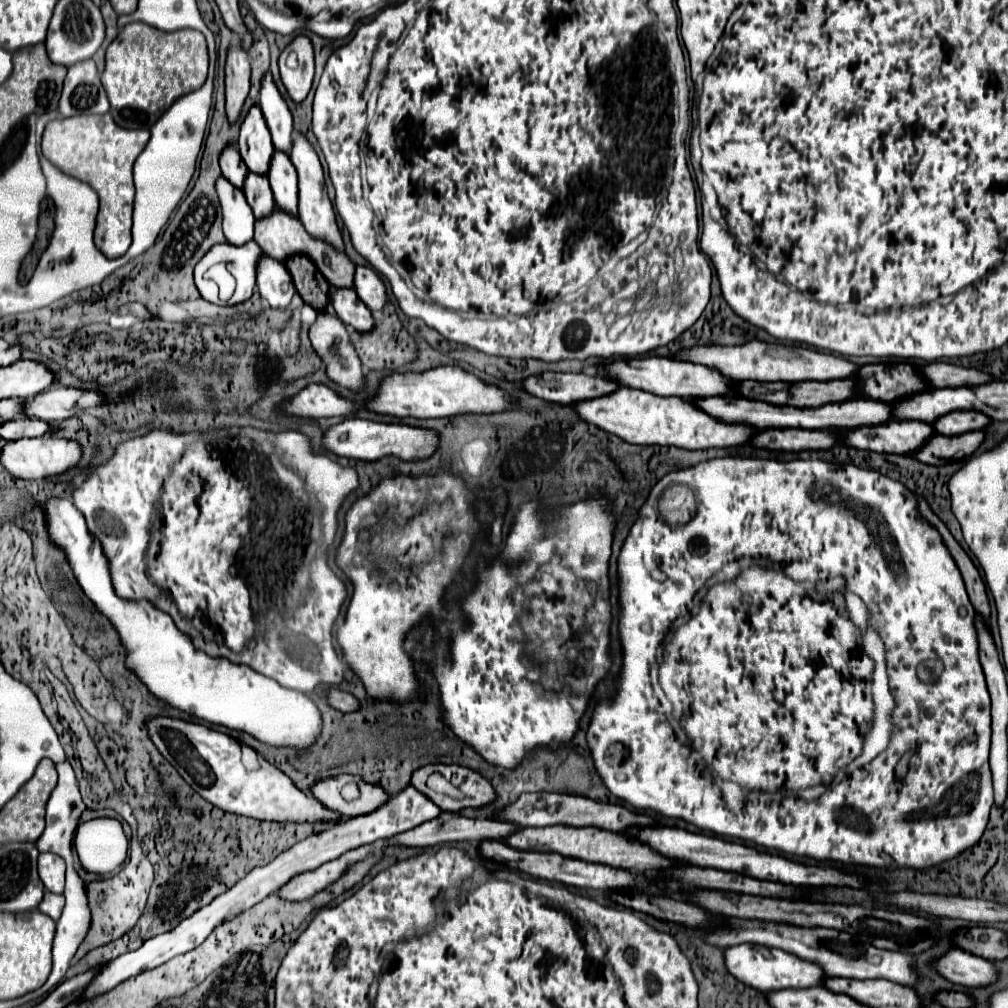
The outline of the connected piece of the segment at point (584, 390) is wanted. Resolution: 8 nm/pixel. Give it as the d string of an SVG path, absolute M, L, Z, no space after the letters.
M544 372L522 380L522 390L546 402L572 404L576 400L590 400L614 392L618 386L604 376L586 376L570 372Z

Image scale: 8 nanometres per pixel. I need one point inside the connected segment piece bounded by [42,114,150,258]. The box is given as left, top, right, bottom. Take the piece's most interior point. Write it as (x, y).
(94, 149)

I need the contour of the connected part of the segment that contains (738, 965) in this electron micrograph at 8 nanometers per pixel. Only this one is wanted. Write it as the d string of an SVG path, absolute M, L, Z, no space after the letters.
M738 944L738 946L724 950L724 960L726 960L728 972L736 980L740 980L760 992L782 990L782 988L810 988L810 986L818 986L826 978L826 974L822 972L820 966L806 962L806 960L800 960L798 956L792 956L792 954L782 952L778 948Z

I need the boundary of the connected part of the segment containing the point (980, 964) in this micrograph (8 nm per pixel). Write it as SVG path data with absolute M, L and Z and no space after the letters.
M952 948L934 960L934 970L946 980L962 986L988 986L996 980L994 966L974 954Z

